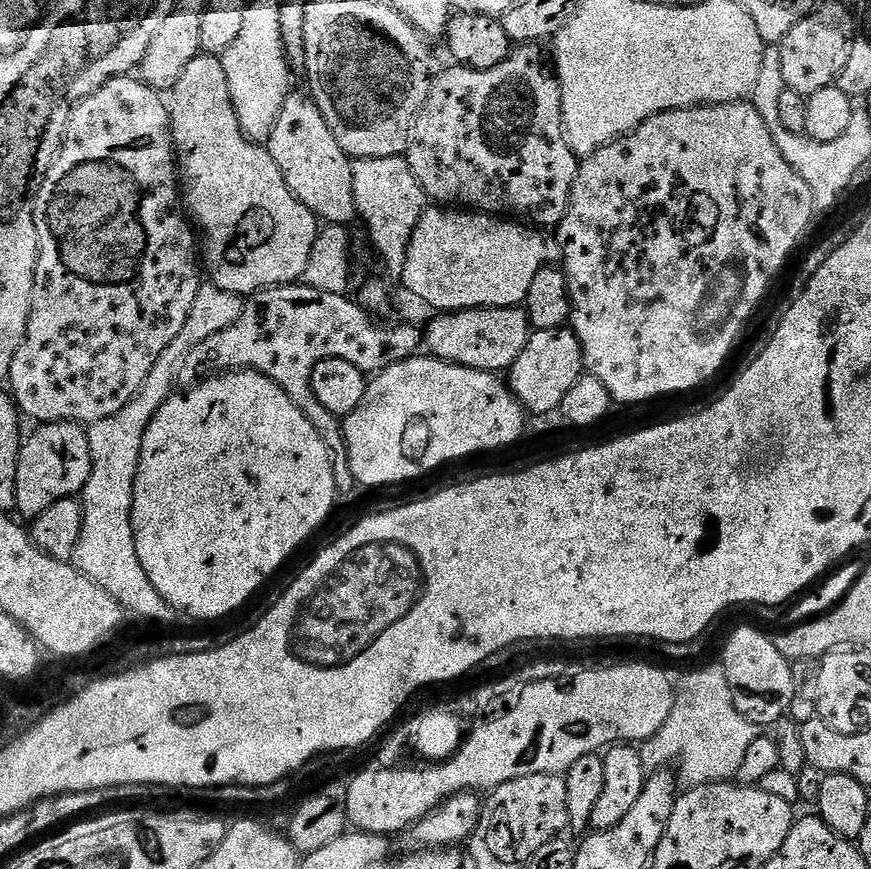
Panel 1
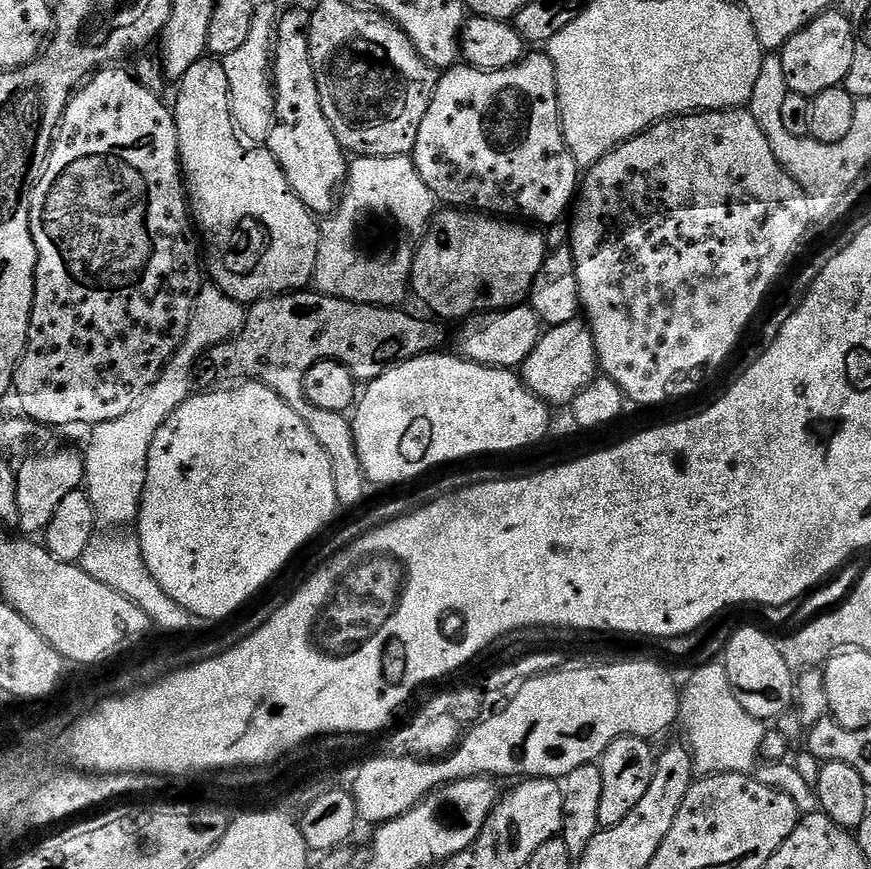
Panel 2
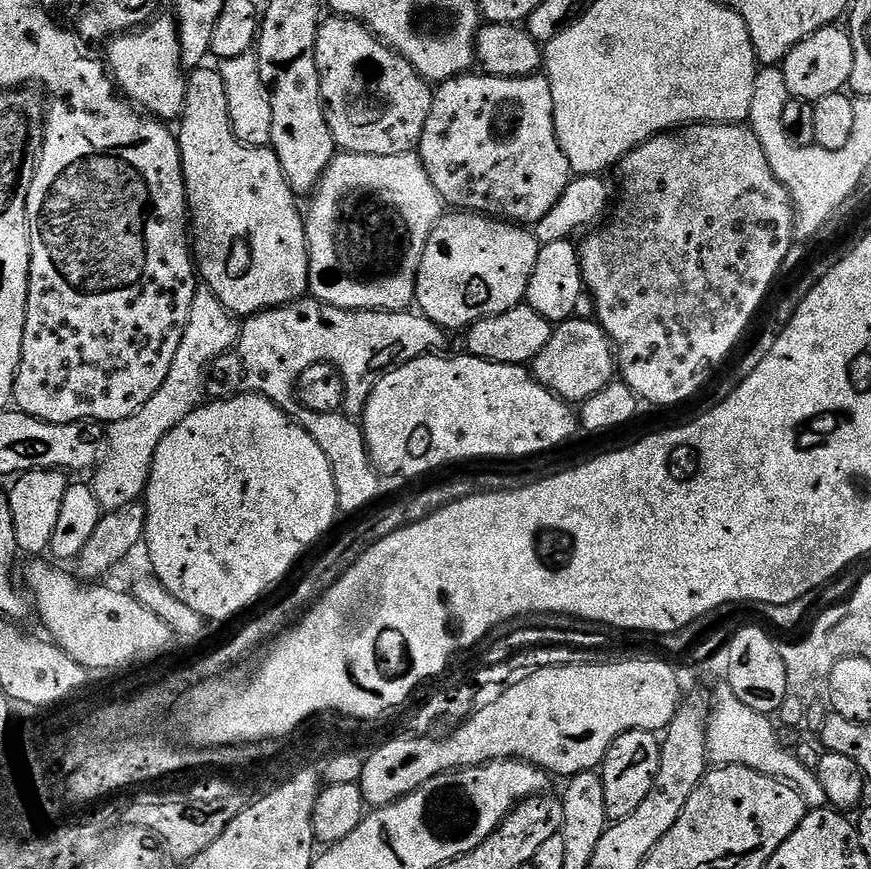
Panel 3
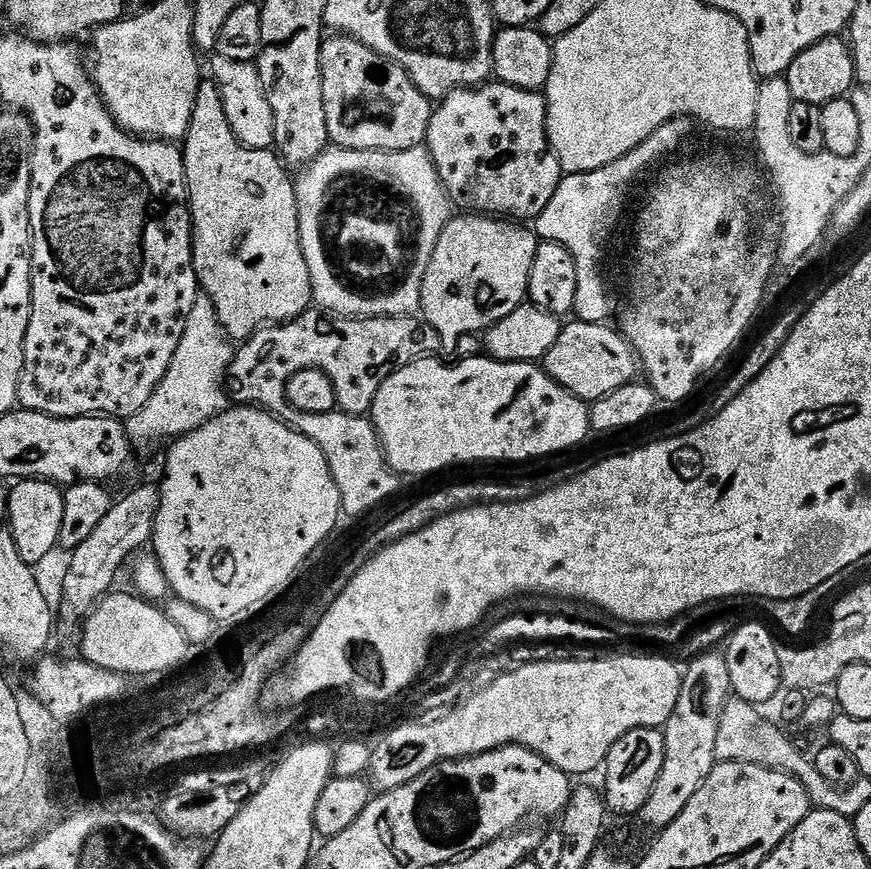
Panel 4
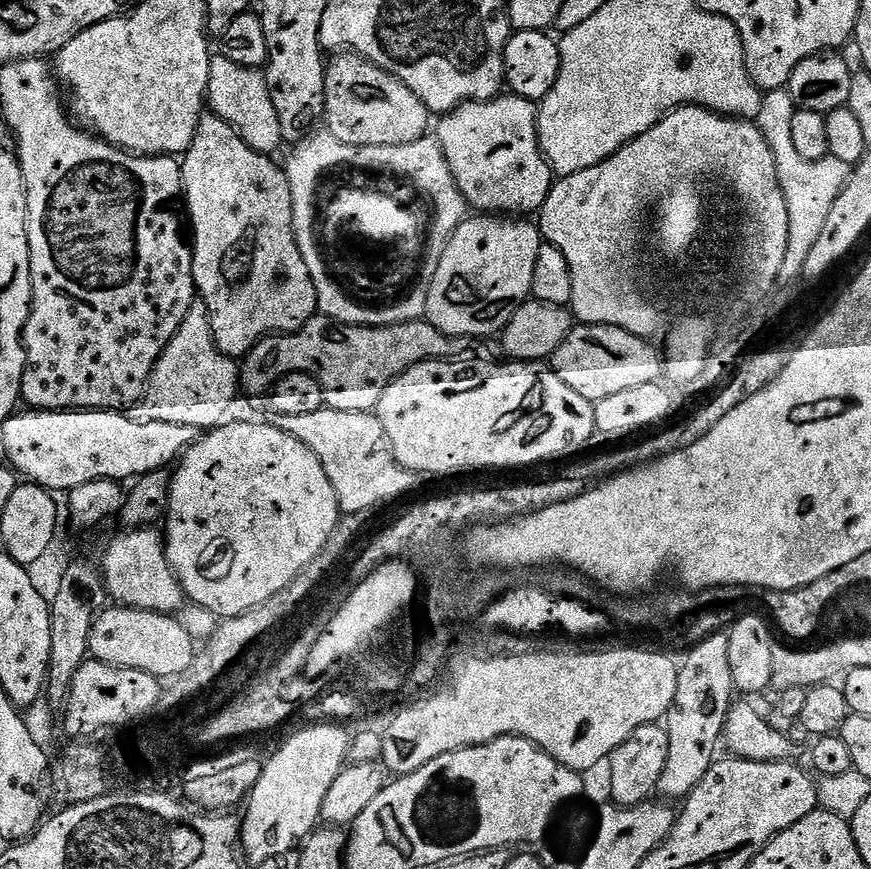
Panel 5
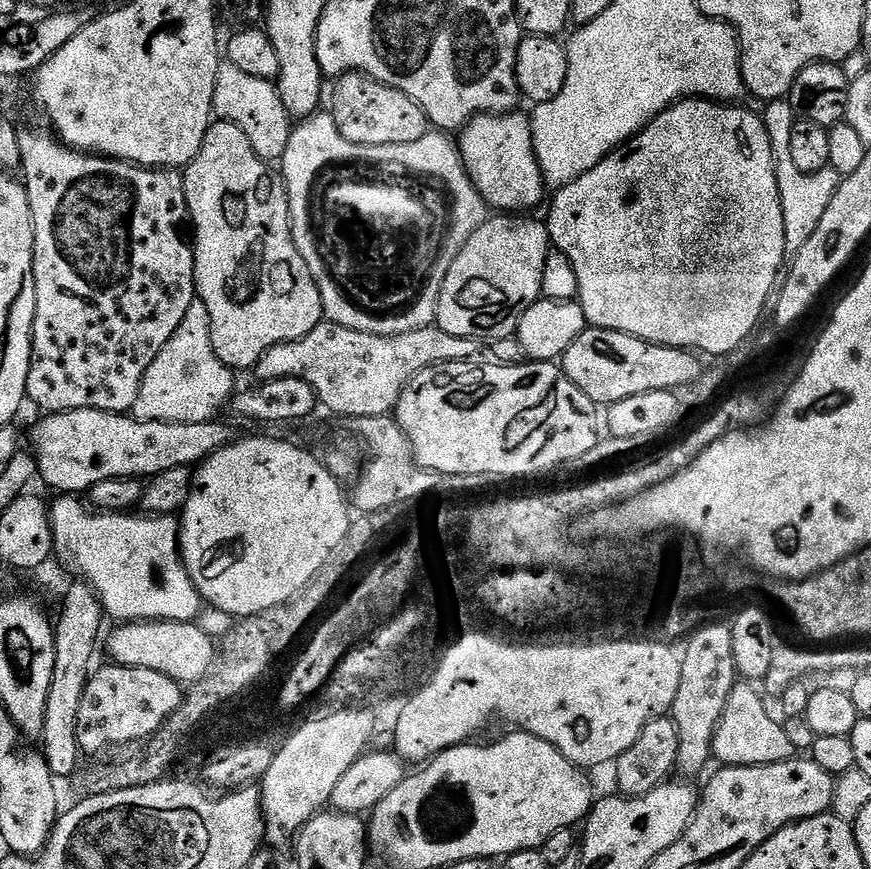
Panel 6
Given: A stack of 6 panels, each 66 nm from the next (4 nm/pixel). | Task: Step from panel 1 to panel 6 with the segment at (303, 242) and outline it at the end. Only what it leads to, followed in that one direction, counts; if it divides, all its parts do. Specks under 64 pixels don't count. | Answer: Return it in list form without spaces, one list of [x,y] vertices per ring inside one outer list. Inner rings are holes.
[[[221,119],[208,125],[206,138],[202,142],[198,154],[192,159],[191,164],[183,169],[182,175],[184,193],[188,203],[188,215],[191,227],[194,229],[196,295],[199,300],[206,302],[206,310],[210,314],[210,338],[214,346],[214,354],[218,354],[222,363],[233,370],[239,370],[239,368],[255,369],[256,363],[262,358],[262,354],[266,354],[266,350],[279,344],[300,340],[306,334],[310,334],[310,330],[314,330],[324,320],[322,294],[318,294],[318,286],[314,282],[306,262],[302,262],[302,254],[298,254],[298,246],[294,246],[292,227],[290,226],[290,206],[286,198],[284,181],[274,171],[273,165],[269,161],[263,160],[254,150],[254,146],[250,146],[250,138],[246,138],[246,134],[242,134],[242,130],[238,130],[238,126],[234,126],[234,122]]]

